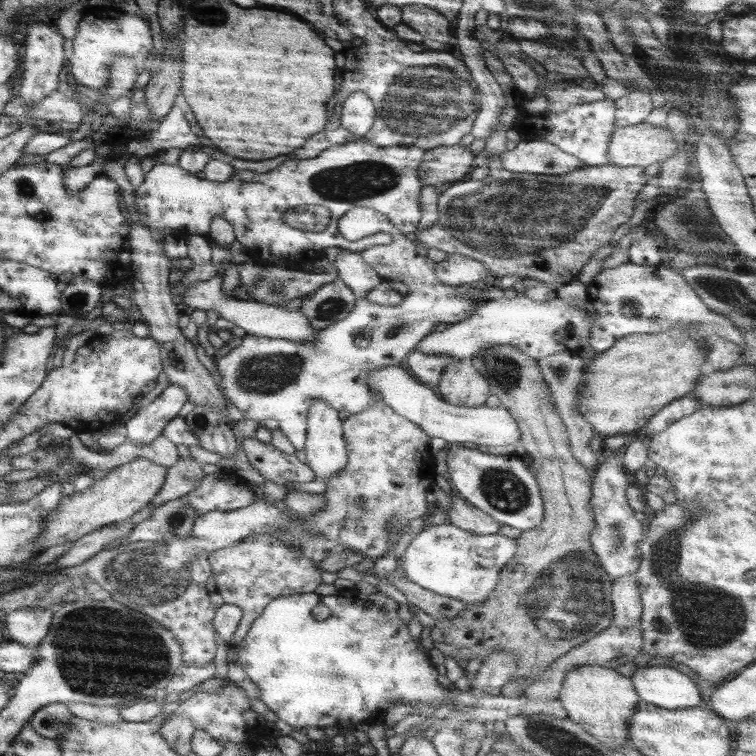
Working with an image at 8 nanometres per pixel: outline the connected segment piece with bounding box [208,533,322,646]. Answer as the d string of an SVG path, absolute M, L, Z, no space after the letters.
M265 533L251 535L235 545L210 552L208 563L216 586L214 592L221 596L223 604L242 610L240 628L231 635L231 646L245 638L251 622L261 614L269 601L292 594L313 593L322 582L322 572L316 563L291 550L291 544L287 541L279 541Z

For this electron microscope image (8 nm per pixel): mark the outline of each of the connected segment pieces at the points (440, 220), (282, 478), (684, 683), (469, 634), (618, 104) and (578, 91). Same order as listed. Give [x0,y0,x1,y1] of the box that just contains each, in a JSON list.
[[414,97,645,292],[241,436,315,493],[631,661,707,710],[425,346,611,682],[613,89,653,128],[541,83,605,112]]

